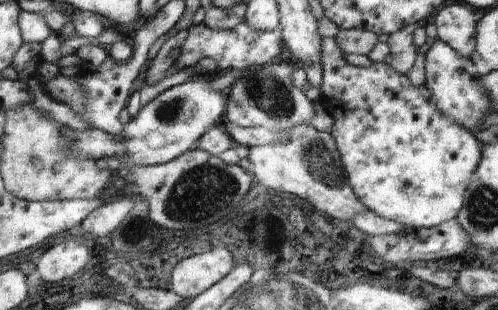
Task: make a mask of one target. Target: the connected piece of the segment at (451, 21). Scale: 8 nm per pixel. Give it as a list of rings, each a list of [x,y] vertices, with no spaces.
[[[454,2],[450,6],[444,6],[432,20],[438,29],[437,38],[451,45],[456,52],[460,52],[460,56],[470,58],[473,62],[478,58],[475,50],[475,35],[478,27],[476,16],[478,14],[472,8]]]

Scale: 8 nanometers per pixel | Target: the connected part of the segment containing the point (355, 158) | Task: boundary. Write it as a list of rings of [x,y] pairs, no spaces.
[[[324,38],[321,88],[323,96],[336,100],[334,104],[338,104],[331,115],[333,127],[330,133],[335,137],[348,184],[355,195],[369,211],[408,229],[430,229],[457,219],[464,206],[466,186],[470,184],[482,158],[478,140],[436,108],[425,85],[418,88],[412,86],[404,73],[385,62],[357,67],[345,62],[343,55],[335,40]]]

